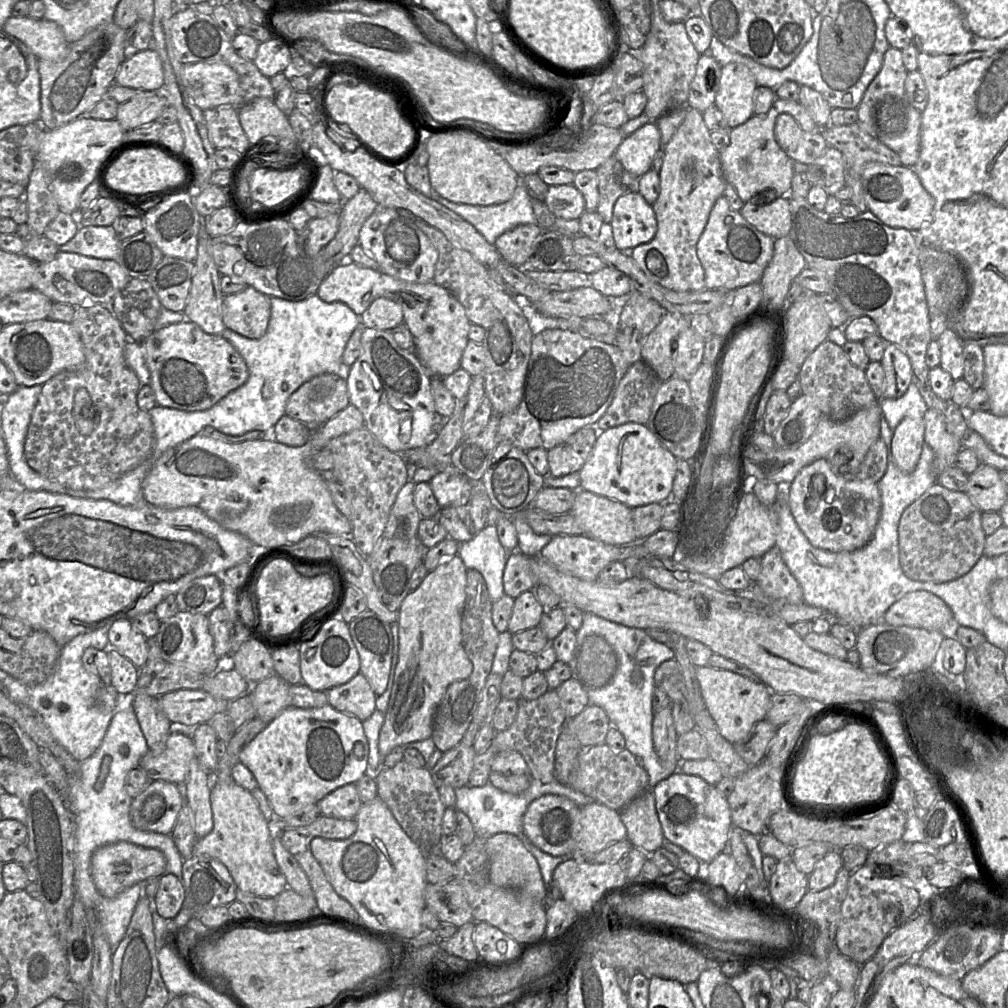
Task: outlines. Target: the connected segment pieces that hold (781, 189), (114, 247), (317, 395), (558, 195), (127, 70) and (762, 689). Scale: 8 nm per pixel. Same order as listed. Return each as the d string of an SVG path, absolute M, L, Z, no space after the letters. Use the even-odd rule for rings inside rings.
M776 98L768 112L754 114L745 123L729 130L730 143L720 151L722 172L726 182L735 188L744 203L757 202L770 205L778 197L786 196L791 191L794 161L781 149L774 135L776 118L780 114L791 115L806 132L822 129L818 128L810 113L798 101ZM760 191L761 194L754 199L753 196Z
M112 225L86 226L79 229L67 243L59 246L59 250L118 262L120 244Z
M325 373L303 383L290 396L285 414L314 431L349 404L347 381L336 374Z
M573 184L549 186L544 203L556 217L564 219L579 219L585 212L584 197Z
M153 48L126 58L115 76L115 84L123 87L161 92L164 74L161 59Z
M702 666L696 668L701 694L722 736L730 743L745 738L753 726L766 719L772 691L761 681L753 681L732 671Z

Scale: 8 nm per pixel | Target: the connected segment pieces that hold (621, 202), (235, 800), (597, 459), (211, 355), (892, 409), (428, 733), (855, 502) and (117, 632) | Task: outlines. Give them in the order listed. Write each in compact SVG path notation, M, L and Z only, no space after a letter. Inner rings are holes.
M639 192L620 196L611 220L612 244L621 251L631 251L650 242L657 232L657 219L653 206Z
M211 779L210 801L213 829L205 837L197 839L193 855L208 856L223 863L229 870L238 889L257 897L275 899L287 888L287 881L273 852L272 839L273 835L276 834L274 823L270 823L265 819L251 792L236 784L233 780L219 782Z
M625 423L598 432L593 451L578 472L583 490L623 503L633 509L671 499L677 458L668 451L647 425Z
M187 319L179 323L166 325L162 328L156 329L146 339L138 343L140 343L143 347L145 362L151 376L149 385L155 393L156 402L159 406L175 408L184 411L207 410L220 401L223 397L225 397L228 393L242 386L249 377L249 371L245 360L230 342L228 342L222 335L208 334L204 332L196 323Z
M911 382L907 391L899 398L878 398L882 415L891 430L894 430L904 417L922 418L928 409L916 384Z
M454 555L441 562L433 571L427 573L424 580L414 591L410 591L403 600L398 610L398 631L399 631L399 656L398 663L395 670L394 683L392 686L390 698L388 700L388 709L385 714L384 723L381 727L378 747L379 753L383 759L391 752L393 748L399 745L408 744L411 742L422 741L432 737L433 720L435 711L443 699L448 686L456 680L467 678L472 672L472 663L468 659L462 643L461 621L464 604L466 600L466 582L467 582L467 568L460 556Z
M824 458L804 466L786 486L785 497L803 534L816 548L831 552L854 551L872 538L881 512L878 482L837 476Z
M117 619L108 629L109 646L118 650L137 668L141 669L148 658L146 637L130 619Z

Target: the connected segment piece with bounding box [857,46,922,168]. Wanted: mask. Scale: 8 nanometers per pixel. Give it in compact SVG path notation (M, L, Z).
M890 46L884 54L880 71L857 107L857 123L870 136L896 152L903 166L911 168L919 158L922 116L906 96L904 83L907 73L901 50Z

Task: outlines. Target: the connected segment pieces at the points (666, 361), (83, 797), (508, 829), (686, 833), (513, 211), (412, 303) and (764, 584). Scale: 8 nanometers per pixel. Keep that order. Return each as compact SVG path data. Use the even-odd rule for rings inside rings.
M665 312L659 324L644 341L640 359L655 372L661 381L674 376L673 343L678 335L690 326L691 316Z
M130 700L114 712L110 725L98 750L88 759L80 762L76 776L69 776L65 793L66 804L75 822L74 845L74 889L75 897L84 905L93 935L96 923L96 907L102 895L97 891L91 875L91 857L101 846L119 841L127 841L145 848L155 848L163 852L167 860L166 873L174 874L182 881L184 859L177 850L171 834L142 831L135 828L130 819L132 798L125 789L128 773L137 767L142 757L149 751L146 738L141 730ZM127 745L129 753L124 756L120 747Z
M532 779L529 788L517 795L501 791L494 787L490 782L480 787L465 785L455 789L455 808L469 817L476 832L476 836L491 837L497 833L504 832L517 836L537 860L545 884L545 889L550 880L553 879L553 873L556 867L564 862L569 856L553 856L536 847L524 834L523 816L532 801L547 794L564 796L580 807L595 802L593 798L575 790L569 785L561 784L558 781L542 783L537 779Z
M677 770L651 790L665 839L680 846L703 864L710 863L718 854L728 849L732 830L731 809L727 797L715 785L699 776Z
M522 177L513 197L501 204L472 205L452 202L433 190L432 199L460 215L471 223L490 244L506 231L521 224L536 224L532 197L530 197Z
M347 260L332 269L320 284L316 295L327 303L342 302L359 316L377 298L385 297L397 302L403 310L403 323L413 335L414 351L429 373L444 378L461 368L460 362L469 341L471 322L457 298L435 282L407 282Z
M774 546L761 558L757 584L773 599L785 599L792 604L804 603L802 589L783 561L780 550Z

